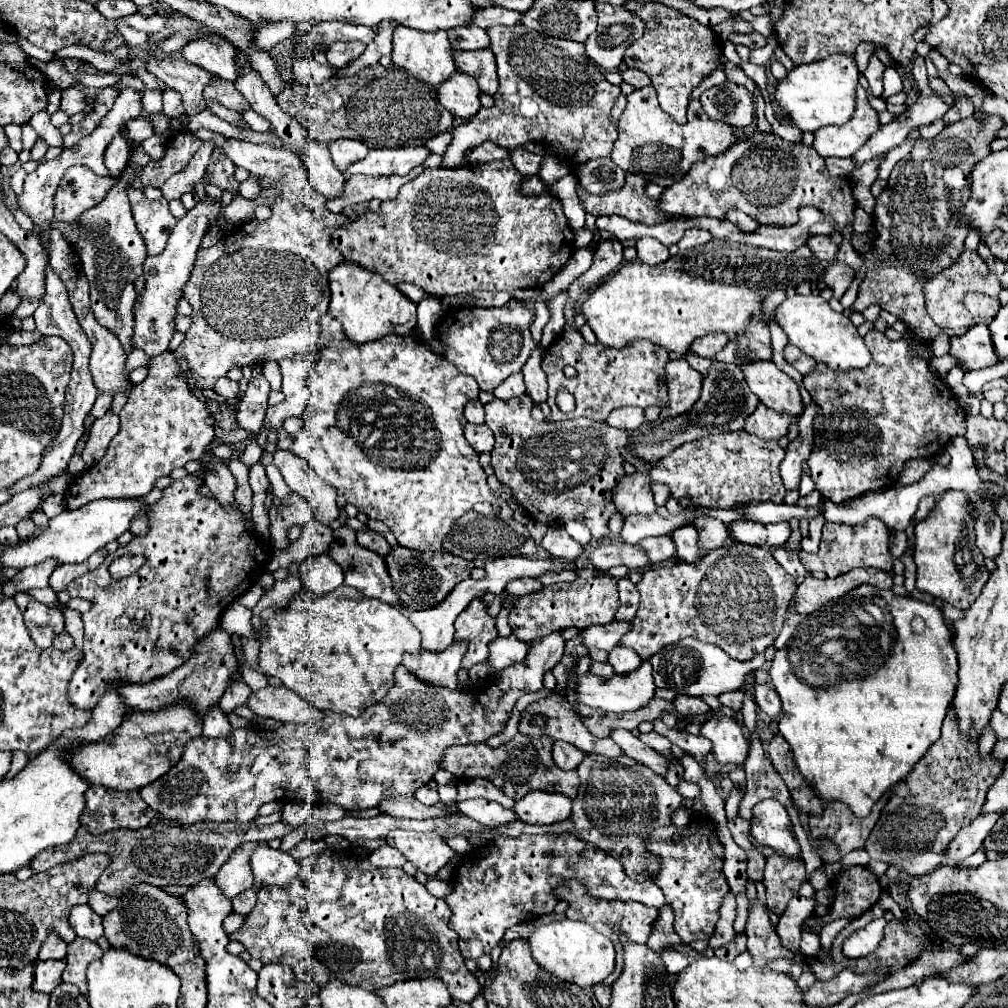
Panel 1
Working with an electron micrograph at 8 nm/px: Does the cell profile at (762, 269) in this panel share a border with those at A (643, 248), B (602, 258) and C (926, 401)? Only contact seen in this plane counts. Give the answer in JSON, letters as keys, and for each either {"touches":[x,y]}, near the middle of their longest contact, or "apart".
{"A":{"touches":[654,264]},"B":{"touches":[593,287]},"C":"apart"}

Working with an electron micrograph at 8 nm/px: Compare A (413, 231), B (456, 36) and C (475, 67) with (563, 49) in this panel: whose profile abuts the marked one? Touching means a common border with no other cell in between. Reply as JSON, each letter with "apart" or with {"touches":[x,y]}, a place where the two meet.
{"A":{"touches":[449,167]},"B":{"touches":[489,38]},"C":{"touches":[496,70]}}

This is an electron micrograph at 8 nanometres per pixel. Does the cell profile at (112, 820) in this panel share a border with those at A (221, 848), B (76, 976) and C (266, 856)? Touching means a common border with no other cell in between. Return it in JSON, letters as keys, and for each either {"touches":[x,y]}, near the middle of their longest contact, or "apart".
{"A":{"touches":[114,830]},"B":"apart","C":"apart"}

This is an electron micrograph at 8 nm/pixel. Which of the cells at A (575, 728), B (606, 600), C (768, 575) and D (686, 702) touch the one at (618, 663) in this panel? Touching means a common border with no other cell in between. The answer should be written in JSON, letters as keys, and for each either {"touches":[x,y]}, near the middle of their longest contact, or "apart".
{"A":"apart","B":"apart","C":{"touches":[632,649]},"D":"apart"}

